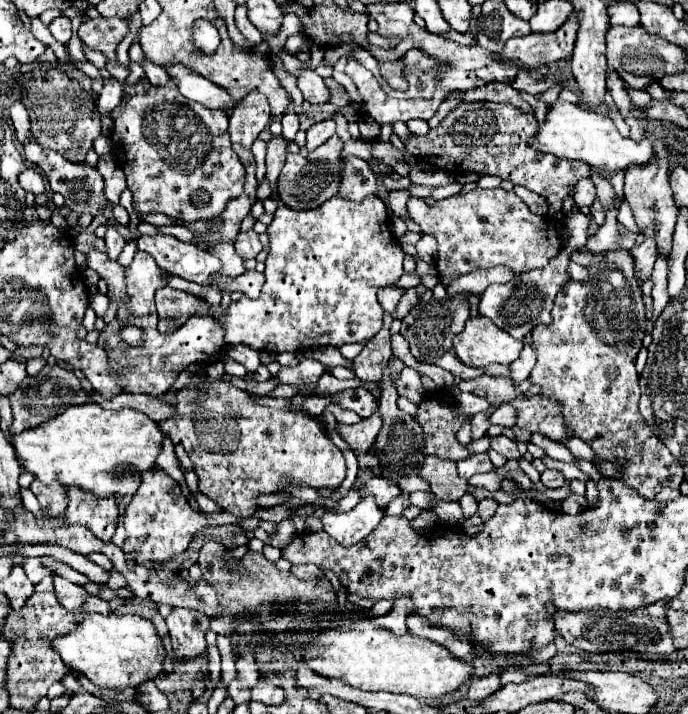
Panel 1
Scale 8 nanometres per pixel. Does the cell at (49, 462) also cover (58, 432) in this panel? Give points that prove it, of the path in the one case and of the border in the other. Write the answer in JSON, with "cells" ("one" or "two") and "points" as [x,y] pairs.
{"cells":"one","points":[[56,447]]}

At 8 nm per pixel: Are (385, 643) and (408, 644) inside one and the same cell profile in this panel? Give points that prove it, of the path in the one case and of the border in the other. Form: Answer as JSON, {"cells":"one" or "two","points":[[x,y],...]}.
{"cells":"one","points":[[397,650]]}

